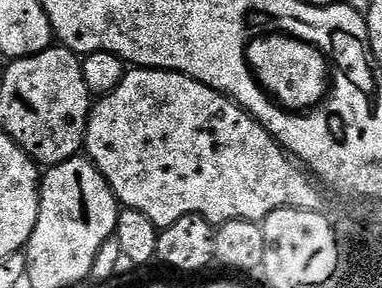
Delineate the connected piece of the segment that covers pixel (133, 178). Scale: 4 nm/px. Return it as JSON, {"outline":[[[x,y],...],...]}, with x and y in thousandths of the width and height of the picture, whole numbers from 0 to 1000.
{"outline":[[[351,229],[346,240],[330,243],[327,264],[317,271],[298,316],[267,326],[257,344],[264,347],[257,358],[251,347],[241,361],[233,427],[223,441],[220,535],[254,576],[259,601],[270,601],[270,615],[285,632],[285,653],[306,681],[309,708],[364,726],[364,740],[385,740],[385,753],[395,753],[395,767],[406,778],[448,774],[476,740],[513,740],[539,753],[560,753],[558,747],[639,753],[670,764],[675,753],[702,747],[728,712],[785,708],[796,694],[788,688],[809,663],[812,611],[804,604],[801,583],[728,497],[720,472],[675,413],[665,413],[649,385],[639,385],[597,330],[563,313],[545,288],[524,288],[518,274],[505,274],[476,247]]]}

